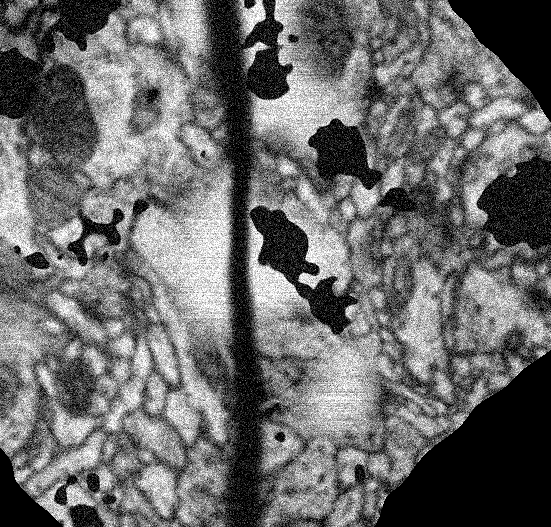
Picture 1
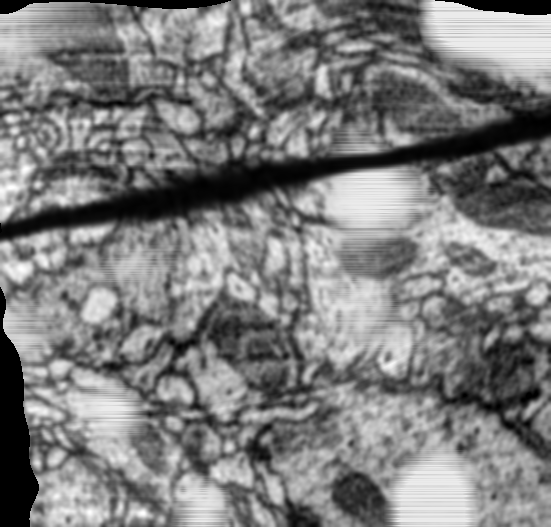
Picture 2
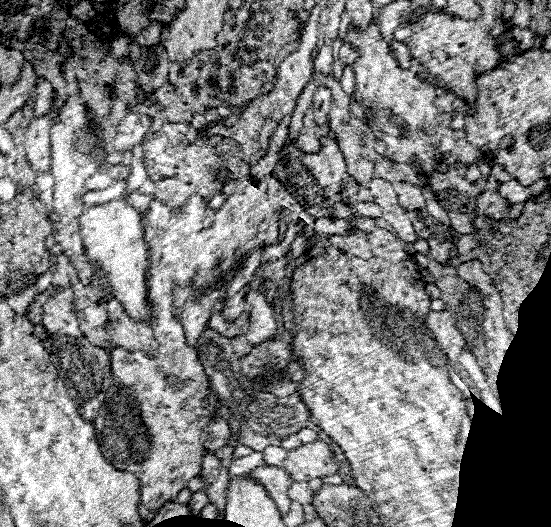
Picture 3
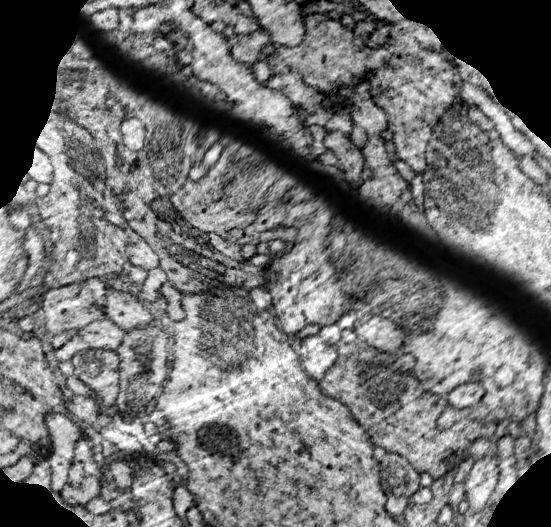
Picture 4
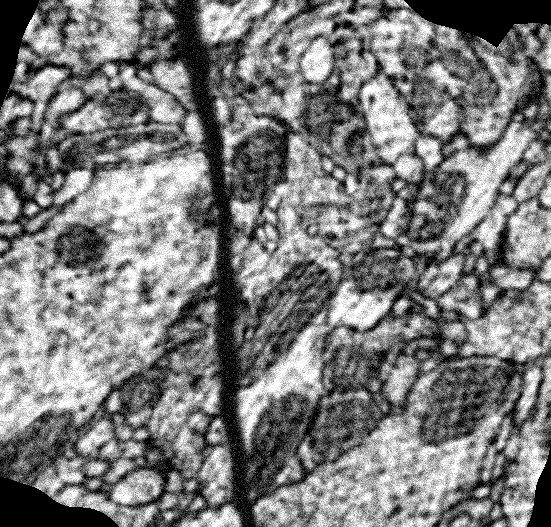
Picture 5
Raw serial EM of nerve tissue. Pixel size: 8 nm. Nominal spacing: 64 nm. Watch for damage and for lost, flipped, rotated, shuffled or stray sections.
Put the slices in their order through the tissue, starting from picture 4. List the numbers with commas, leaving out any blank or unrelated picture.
4, 5, 2, 1, 3

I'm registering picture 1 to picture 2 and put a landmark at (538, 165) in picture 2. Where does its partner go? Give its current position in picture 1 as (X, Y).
(5, 129)

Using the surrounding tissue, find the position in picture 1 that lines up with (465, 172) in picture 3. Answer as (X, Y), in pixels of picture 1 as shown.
(452, 162)

